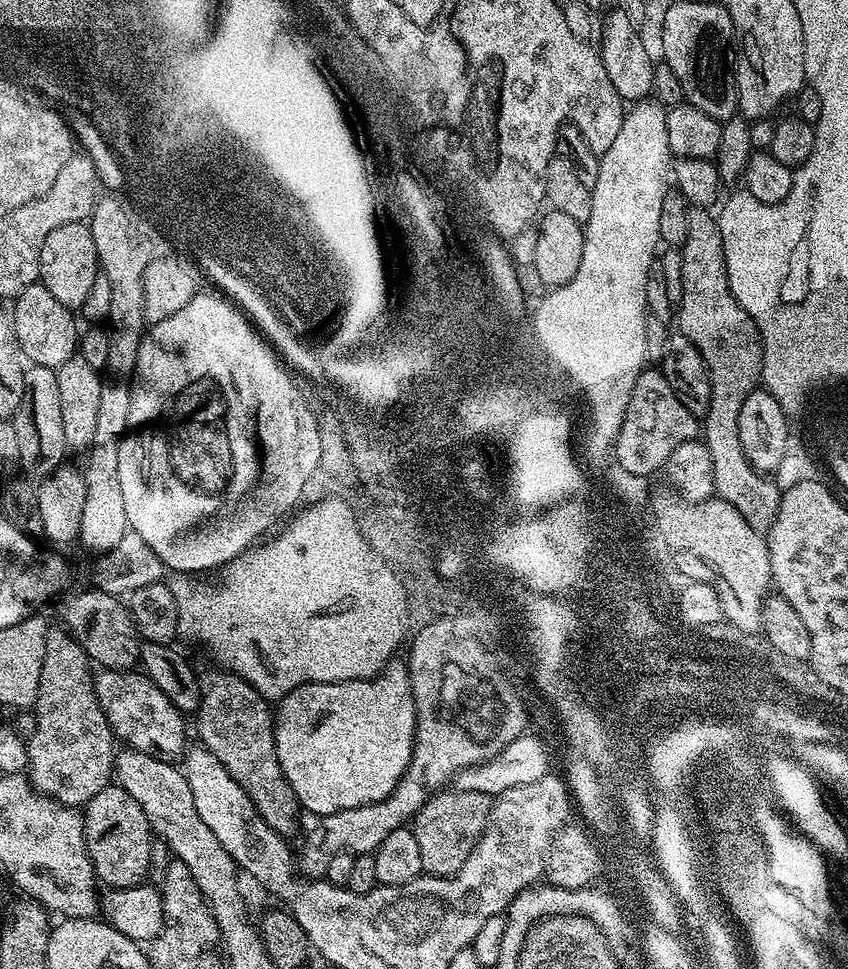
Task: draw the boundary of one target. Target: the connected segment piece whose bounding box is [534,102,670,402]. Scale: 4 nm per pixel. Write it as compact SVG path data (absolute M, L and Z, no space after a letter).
M640 102L627 109L622 130L618 130L618 138L614 138L614 146L606 150L599 157L599 168L597 184L590 189L592 205L590 206L590 216L588 223L583 225L584 245L582 246L582 262L578 262L578 270L569 284L563 284L560 288L553 288L547 294L548 297L537 306L534 312L534 318L542 326L542 338L549 339L549 347L556 351L565 360L565 363L574 366L574 370L588 384L588 393L597 395L601 402L615 402L618 400L627 400L631 394L631 388L635 384L641 371L646 368L644 351L646 350L647 334L644 333L646 323L647 294L645 290L646 281L650 271L648 267L652 264L652 255L656 252L656 244L661 243L660 231L658 230L658 218L662 216L662 198L666 191L666 185L670 180L670 153L668 151L668 139L666 138L666 118L667 111L655 102Z

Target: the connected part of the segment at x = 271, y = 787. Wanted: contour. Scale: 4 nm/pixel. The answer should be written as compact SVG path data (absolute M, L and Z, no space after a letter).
M223 670L208 672L199 677L200 706L194 713L199 743L229 772L252 799L257 813L266 826L283 838L291 838L300 824L302 809L294 790L282 774L276 757L274 712L263 699L239 676Z

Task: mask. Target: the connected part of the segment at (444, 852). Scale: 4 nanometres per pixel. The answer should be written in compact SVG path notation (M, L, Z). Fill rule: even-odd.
M440 790L418 809L410 821L410 827L422 854L422 866L429 876L452 876L466 862L483 834L487 815L490 814L493 797L484 800L486 794Z

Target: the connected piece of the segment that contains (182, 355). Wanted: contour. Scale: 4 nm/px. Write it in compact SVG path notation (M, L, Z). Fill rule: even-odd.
M208 296L204 305L200 298L193 298L170 318L151 325L150 334L141 339L140 348L136 351L134 379L130 384L128 428L118 446L118 486L122 490L122 506L126 506L129 529L137 532L142 542L154 550L165 569L176 574L204 574L207 568L219 569L247 548L253 547L275 520L283 521L297 507L301 500L301 485L310 478L316 464L317 453L308 449L308 440L300 425L300 412L292 401L292 384L283 366L276 361L275 354L267 348L268 344L261 339L245 315L227 299L221 299Z

